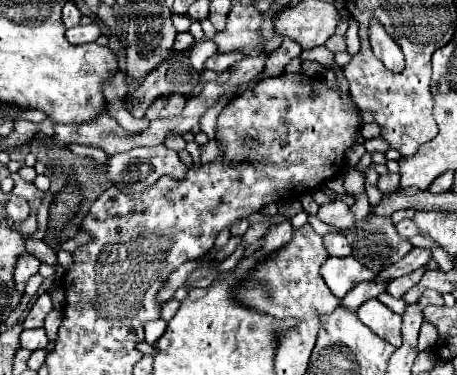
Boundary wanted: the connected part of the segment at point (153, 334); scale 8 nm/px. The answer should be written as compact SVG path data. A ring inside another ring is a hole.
M156 319L156 321L150 321L146 323L144 327L144 333L146 333L146 343L154 345L166 331L166 321L164 319Z

